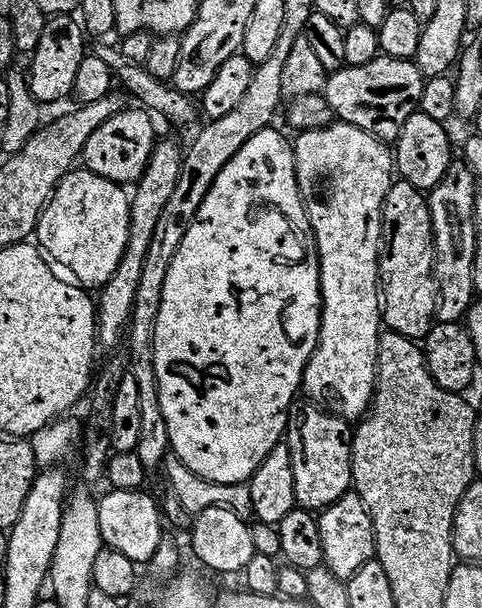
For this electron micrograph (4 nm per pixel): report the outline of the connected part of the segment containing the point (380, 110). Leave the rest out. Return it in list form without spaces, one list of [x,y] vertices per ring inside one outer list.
[[[379,55],[378,58],[367,65],[343,68],[343,73],[331,72],[328,77],[328,100],[335,111],[343,109],[351,113],[353,120],[363,127],[373,127],[372,131],[379,142],[384,145],[396,145],[403,133],[403,125],[411,113],[419,108],[426,86],[426,77],[419,70],[417,64],[410,59],[399,59]]]

